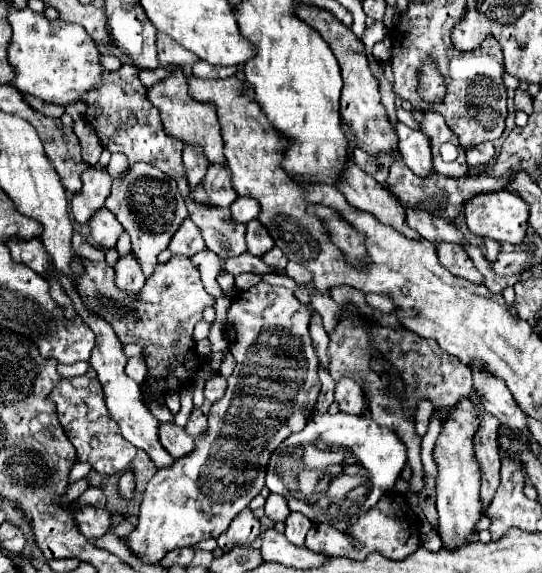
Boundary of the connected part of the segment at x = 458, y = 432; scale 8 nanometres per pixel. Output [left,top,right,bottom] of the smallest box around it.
[433,399,483,549]

